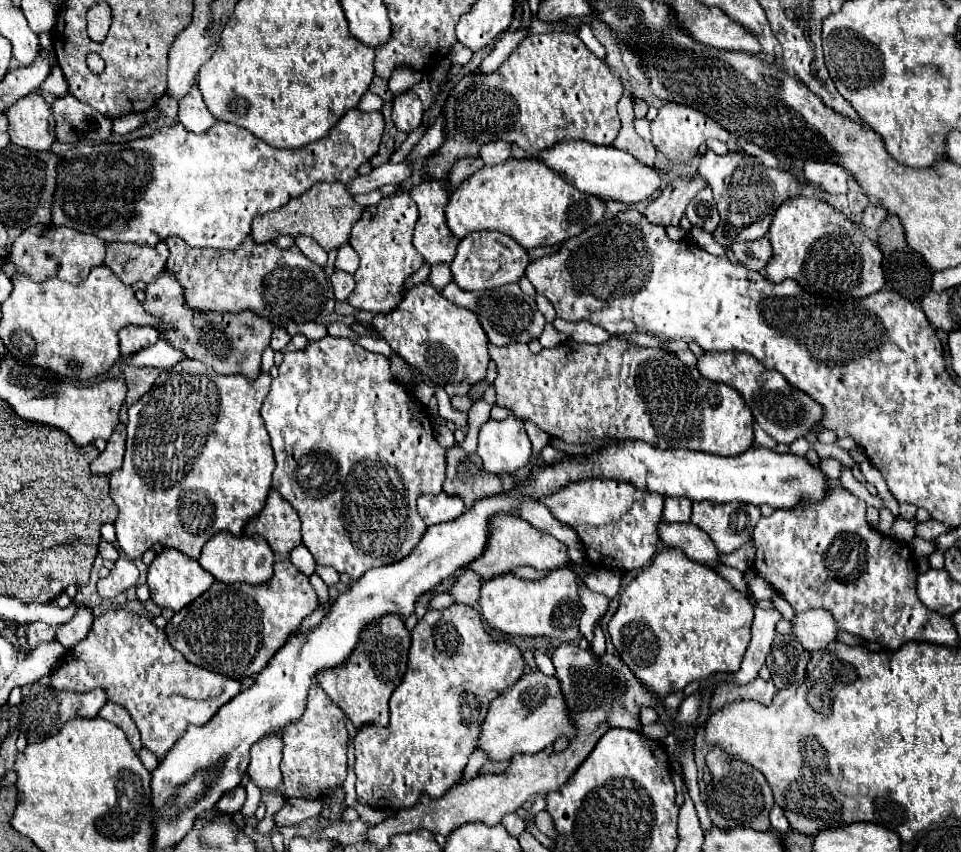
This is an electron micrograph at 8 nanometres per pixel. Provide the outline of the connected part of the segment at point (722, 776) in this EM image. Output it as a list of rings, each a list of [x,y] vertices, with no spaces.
[[[715,746],[707,754],[707,766],[713,774],[711,786],[705,792],[705,804],[709,808],[709,816],[721,830],[735,826],[749,826],[753,830],[769,830],[769,810],[773,806],[773,794],[765,780],[765,776],[747,766],[747,762],[739,758],[731,758],[721,746]]]

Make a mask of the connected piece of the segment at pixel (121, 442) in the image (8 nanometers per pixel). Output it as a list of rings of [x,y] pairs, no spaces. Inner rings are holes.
[[[119,424],[111,438],[107,440],[105,452],[101,452],[95,462],[91,462],[91,472],[93,474],[111,474],[119,470],[123,464],[123,454],[125,454],[125,426]]]

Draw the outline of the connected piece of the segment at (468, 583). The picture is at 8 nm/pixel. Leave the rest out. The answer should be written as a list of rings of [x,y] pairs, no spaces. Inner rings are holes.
[[[465,570],[465,572],[461,572],[457,576],[457,580],[451,586],[449,594],[451,594],[455,604],[475,606],[477,604],[477,596],[479,596],[479,588],[481,588],[481,578],[473,570]]]

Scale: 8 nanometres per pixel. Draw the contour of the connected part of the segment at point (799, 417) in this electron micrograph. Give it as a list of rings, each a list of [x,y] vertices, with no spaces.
[[[703,352],[697,358],[697,370],[711,382],[725,382],[729,386],[733,386],[739,394],[743,394],[747,406],[753,412],[755,422],[769,434],[773,436],[777,442],[785,442],[791,444],[793,440],[797,440],[799,436],[809,434],[811,430],[823,430],[821,428],[821,418],[823,418],[823,408],[819,408],[819,404],[809,398],[807,394],[803,394],[801,390],[795,390],[785,378],[783,374],[779,374],[777,370],[767,370],[761,366],[761,362],[755,362],[755,358],[751,358],[751,354],[735,354],[735,352],[723,352],[723,354],[711,354],[711,352]]]

